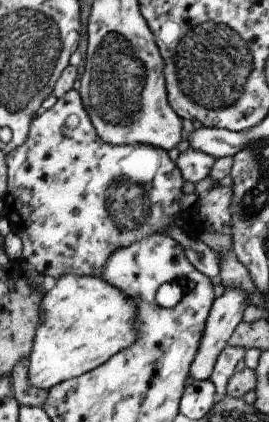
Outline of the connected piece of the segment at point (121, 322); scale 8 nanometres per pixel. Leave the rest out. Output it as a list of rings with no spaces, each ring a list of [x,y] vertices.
[[[60,276],[55,281],[55,286],[42,296],[39,310],[40,321],[32,340],[30,353],[26,358],[28,381],[35,389],[48,389],[58,382],[89,372],[120,350],[131,346],[138,335],[134,329],[135,303],[118,288],[108,285],[101,277]]]

